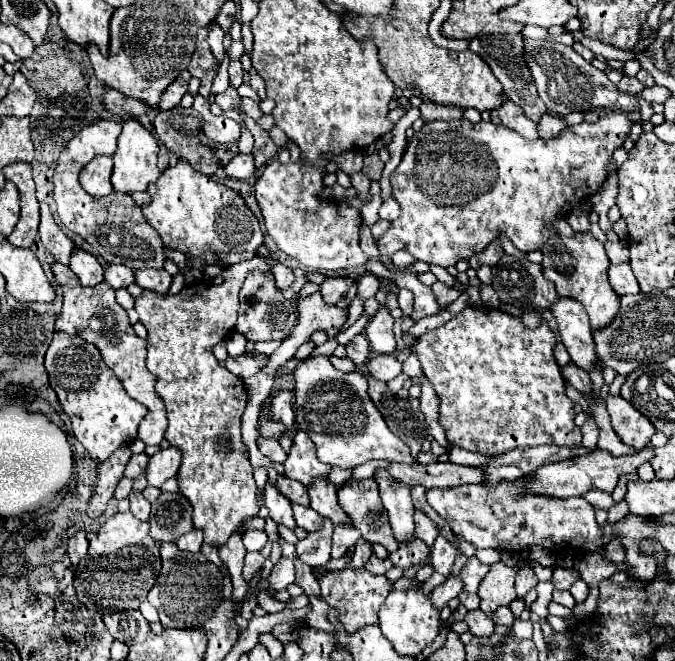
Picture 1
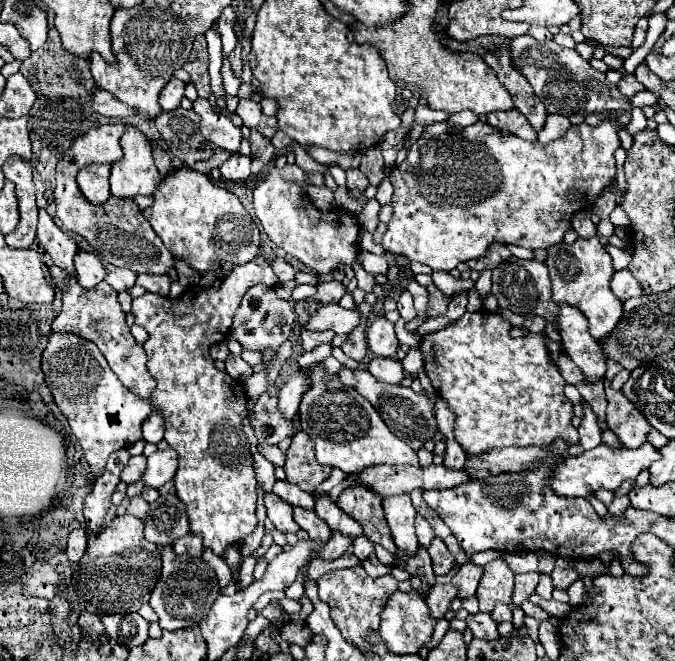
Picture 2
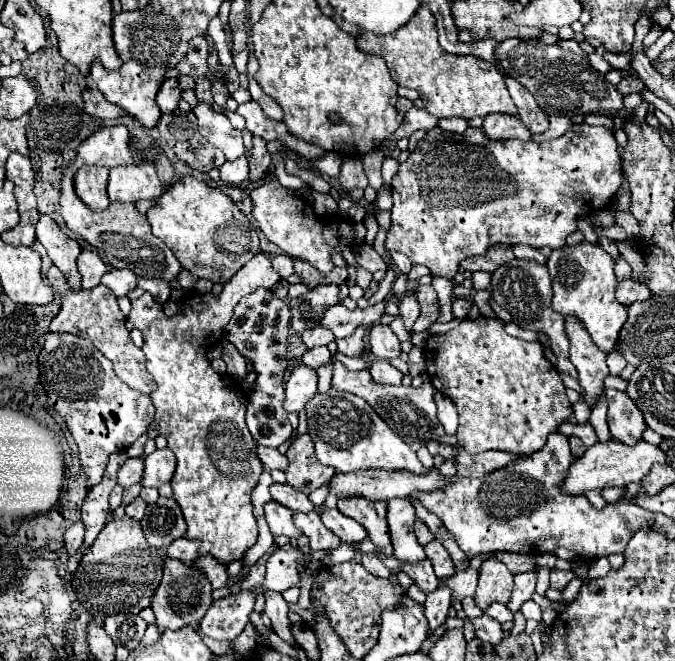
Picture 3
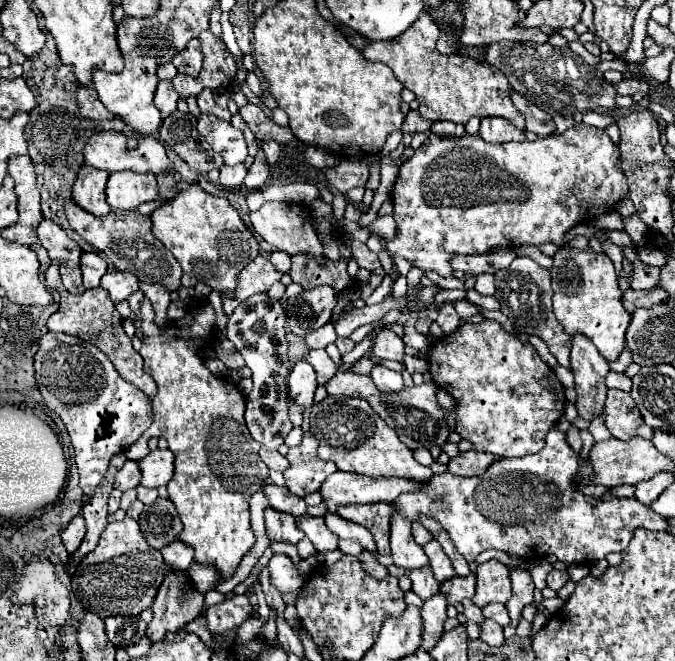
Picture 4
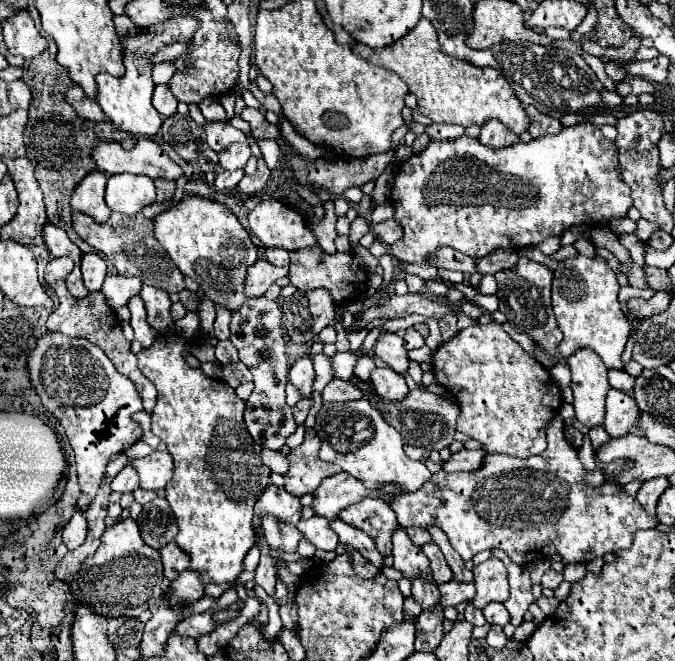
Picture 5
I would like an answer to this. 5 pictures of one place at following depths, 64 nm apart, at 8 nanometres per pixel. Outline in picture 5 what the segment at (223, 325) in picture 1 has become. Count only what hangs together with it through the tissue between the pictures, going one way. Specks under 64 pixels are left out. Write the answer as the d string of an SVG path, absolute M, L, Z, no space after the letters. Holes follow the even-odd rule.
M264 258L258 260L254 266L248 268L246 276L246 294L248 296L262 296L278 278L288 276L288 268L278 268L266 262ZM160 336L150 348L140 350L136 358L138 368L158 390L158 402L152 410L152 432L168 446L168 454L174 460L174 478L166 486L166 500L180 530L176 534L176 544L190 556L188 570L198 572L204 584L226 584L238 578L244 570L244 556L256 544L252 532L252 508L270 482L270 470L260 458L262 448L252 440L244 426L244 400L240 400L226 382L212 380L204 376L202 370L188 368L182 358L184 348L190 350L190 342L182 336Z

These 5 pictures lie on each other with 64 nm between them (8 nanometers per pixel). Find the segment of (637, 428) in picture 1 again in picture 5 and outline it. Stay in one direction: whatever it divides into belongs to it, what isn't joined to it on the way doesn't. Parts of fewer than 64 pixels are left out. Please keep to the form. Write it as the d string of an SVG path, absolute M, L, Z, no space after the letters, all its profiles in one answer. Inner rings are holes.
M610 390L606 396L606 420L604 430L610 434L610 438L618 438L628 434L628 430L638 420L638 406L636 402L620 390Z

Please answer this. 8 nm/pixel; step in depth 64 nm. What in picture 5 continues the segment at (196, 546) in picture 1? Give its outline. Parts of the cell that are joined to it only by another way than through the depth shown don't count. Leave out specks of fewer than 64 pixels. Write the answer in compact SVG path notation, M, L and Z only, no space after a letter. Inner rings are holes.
M176 542L166 544L164 548L160 548L160 560L164 564L164 576L172 582L178 578L180 572L184 572L188 568L188 554L184 554Z

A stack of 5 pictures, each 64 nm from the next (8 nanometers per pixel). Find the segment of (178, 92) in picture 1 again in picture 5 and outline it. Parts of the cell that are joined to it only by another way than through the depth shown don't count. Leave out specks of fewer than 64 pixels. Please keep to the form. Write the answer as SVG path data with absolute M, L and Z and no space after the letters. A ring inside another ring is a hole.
M160 84L160 86L154 88L152 104L162 116L172 116L172 114L176 114L178 100L176 100L176 96L170 92L170 88L166 84Z

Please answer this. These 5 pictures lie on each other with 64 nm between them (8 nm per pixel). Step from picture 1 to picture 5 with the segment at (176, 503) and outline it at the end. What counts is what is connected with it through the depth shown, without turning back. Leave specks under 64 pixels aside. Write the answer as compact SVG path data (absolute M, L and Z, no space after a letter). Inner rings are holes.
M156 498L156 500L148 502L148 506L142 506L142 512L136 522L140 528L142 540L150 548L156 548L156 550L160 550L168 542L172 542L178 534L176 518L174 518L166 498Z

